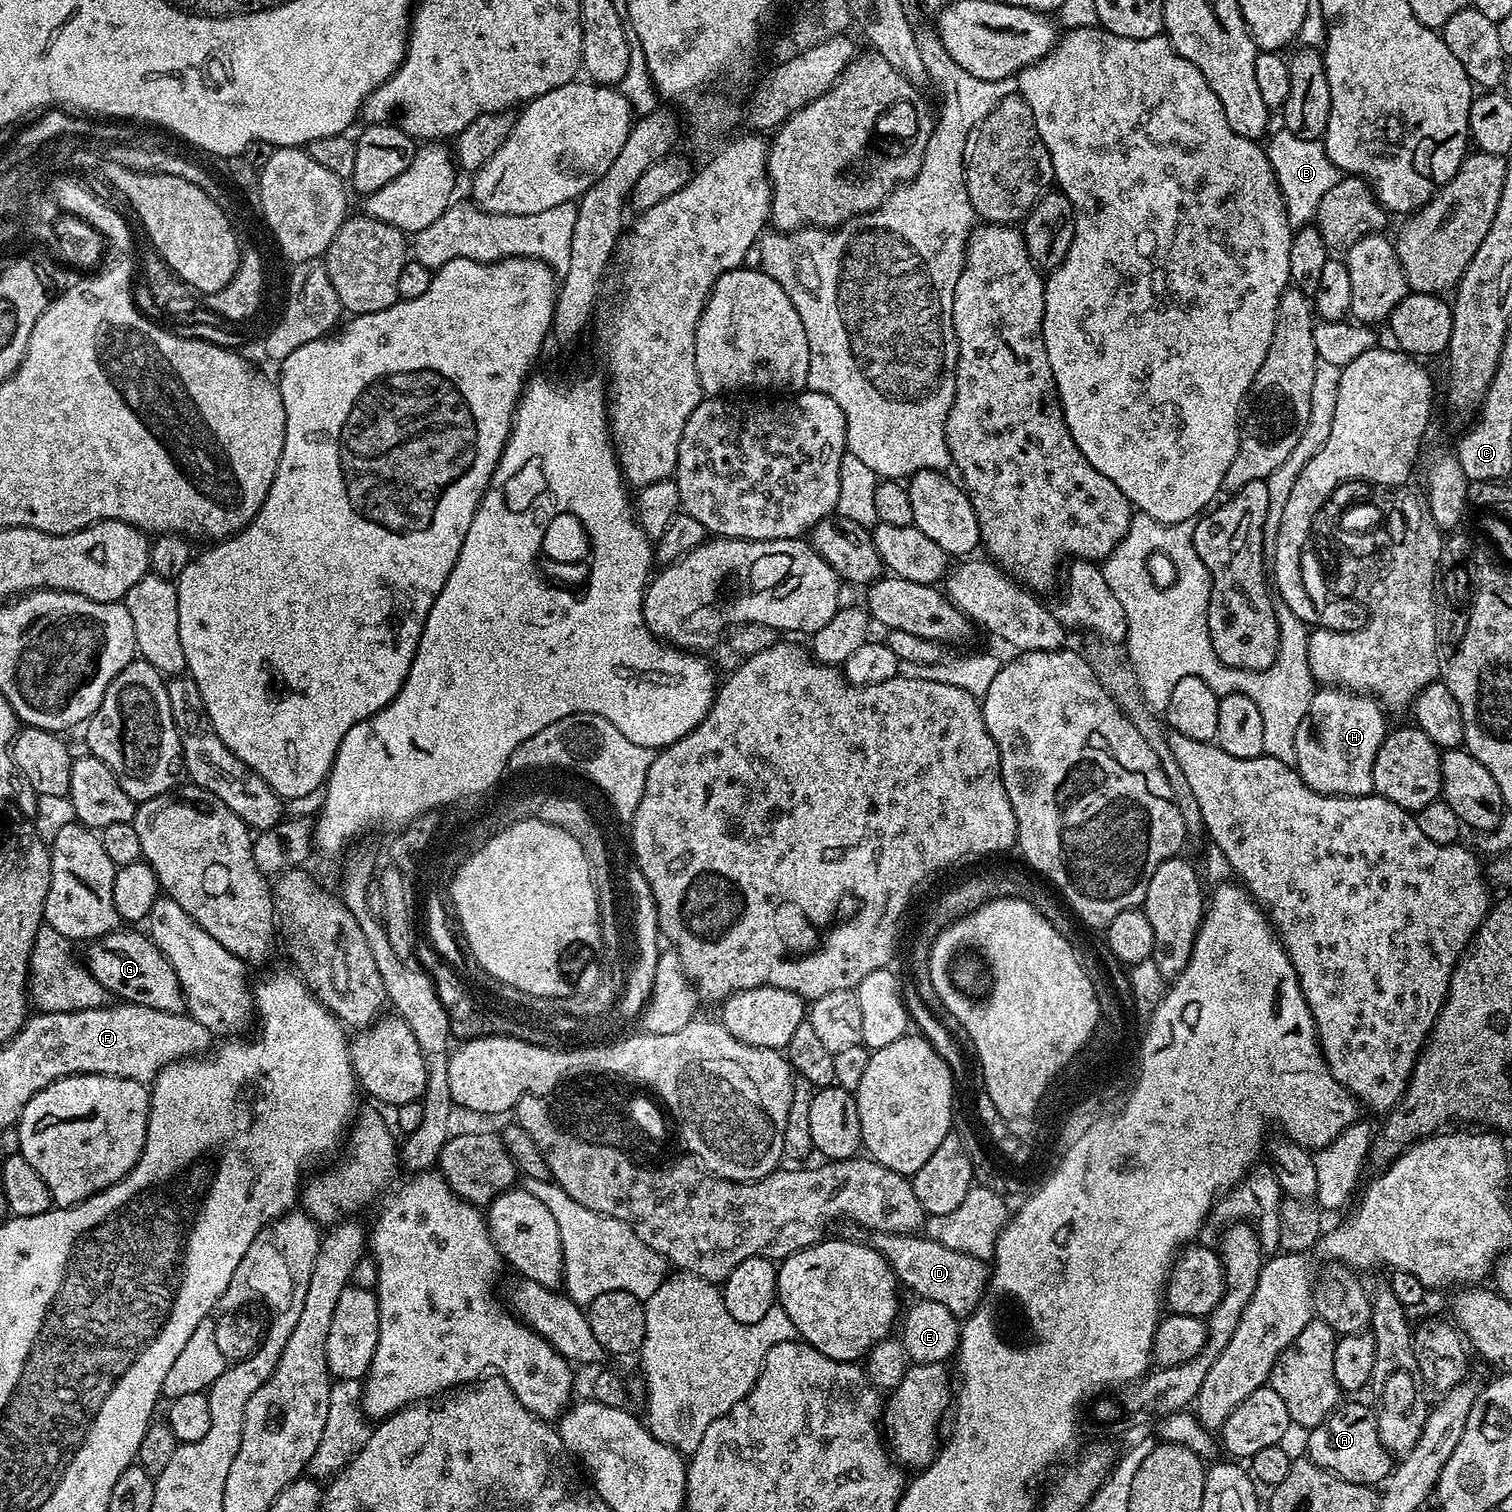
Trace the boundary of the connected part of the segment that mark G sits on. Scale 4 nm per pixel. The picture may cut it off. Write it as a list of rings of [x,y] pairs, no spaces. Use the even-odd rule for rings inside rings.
[[[113,930],[87,945],[86,963],[90,974],[102,982],[107,991],[121,1001],[138,1006],[150,1006],[150,1010],[163,1012],[184,1012],[184,995],[174,974],[174,966],[158,950],[151,935],[140,932],[120,932]]]

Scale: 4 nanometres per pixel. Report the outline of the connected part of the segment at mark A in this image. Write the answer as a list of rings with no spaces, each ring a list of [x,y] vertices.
[[[1341,1403],[1317,1428],[1311,1429],[1307,1436],[1307,1459],[1326,1470],[1338,1473],[1346,1478],[1346,1482],[1380,1486],[1392,1473],[1394,1457],[1378,1438],[1376,1414],[1369,1405],[1367,1408],[1364,1404]]]

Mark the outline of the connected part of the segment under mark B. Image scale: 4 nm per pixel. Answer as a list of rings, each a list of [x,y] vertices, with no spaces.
[[[1288,129],[1273,133],[1266,144],[1268,161],[1275,172],[1283,194],[1287,218],[1293,229],[1309,225],[1315,217],[1318,202],[1340,179],[1340,171],[1325,152],[1323,141],[1300,139]]]

